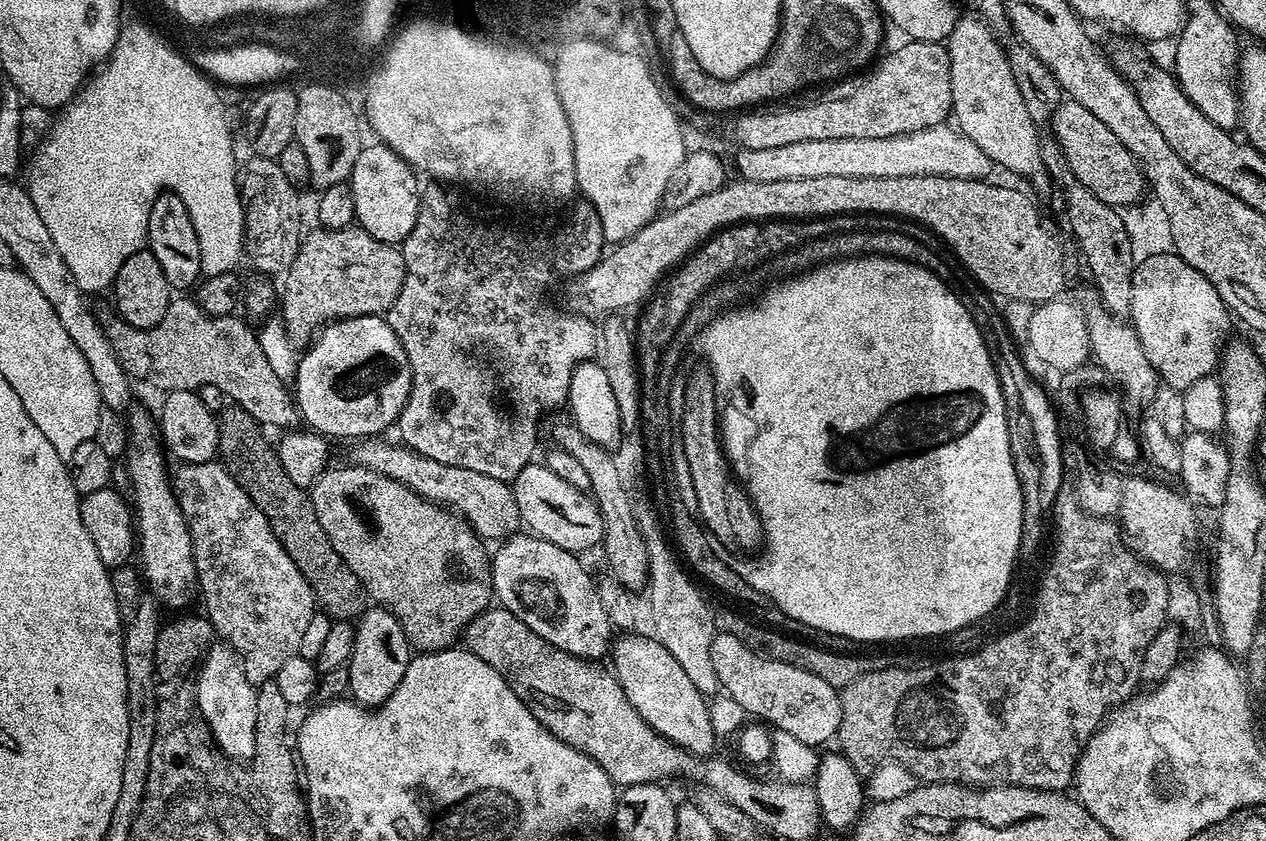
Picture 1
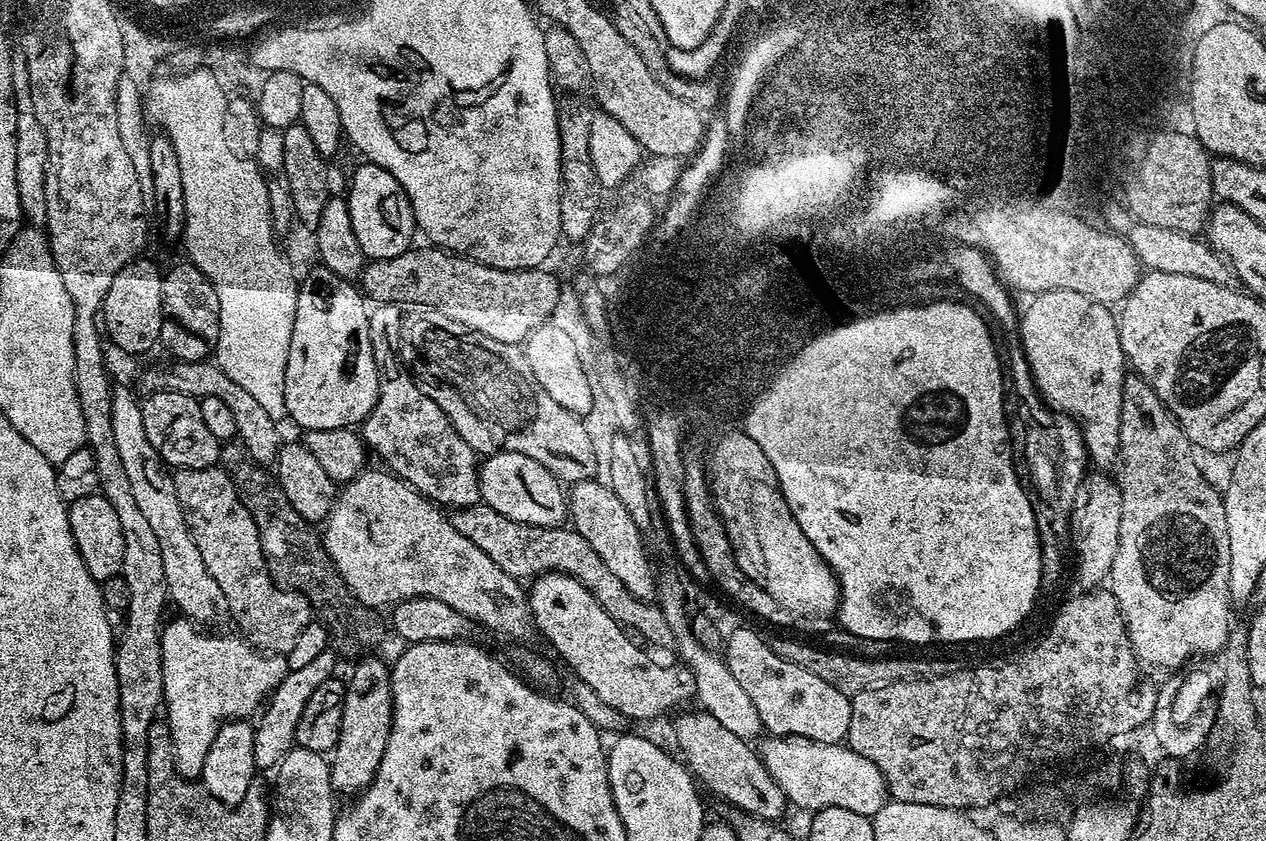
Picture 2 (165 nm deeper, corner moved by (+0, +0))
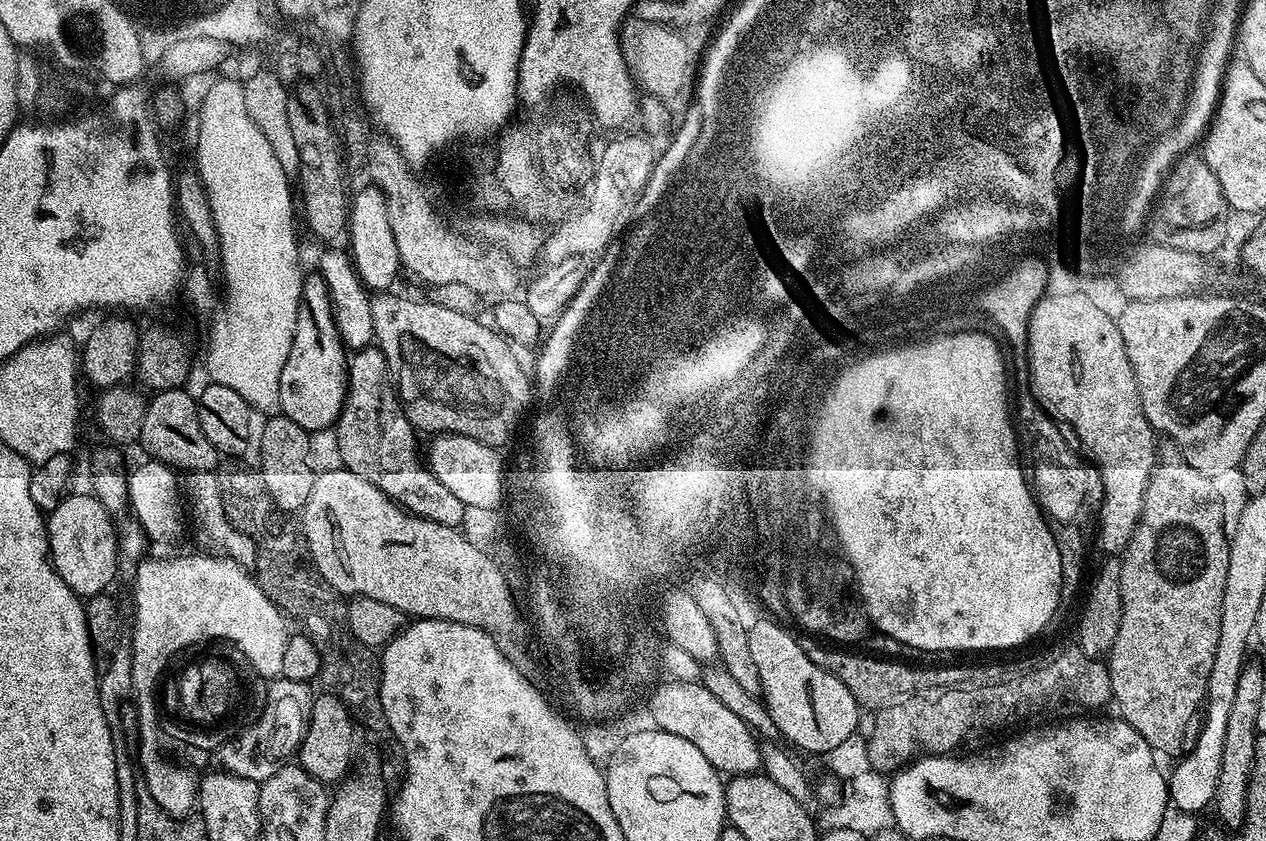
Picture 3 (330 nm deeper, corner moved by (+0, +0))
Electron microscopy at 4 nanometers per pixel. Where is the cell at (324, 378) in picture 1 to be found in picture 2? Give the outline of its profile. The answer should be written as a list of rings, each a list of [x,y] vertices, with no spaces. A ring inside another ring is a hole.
[[[313,267],[304,277],[296,289],[294,330],[290,334],[290,354],[286,362],[284,410],[287,419],[292,419],[300,430],[309,432],[363,425],[378,402],[382,379],[370,342],[369,305],[353,281],[342,279],[326,267]]]

